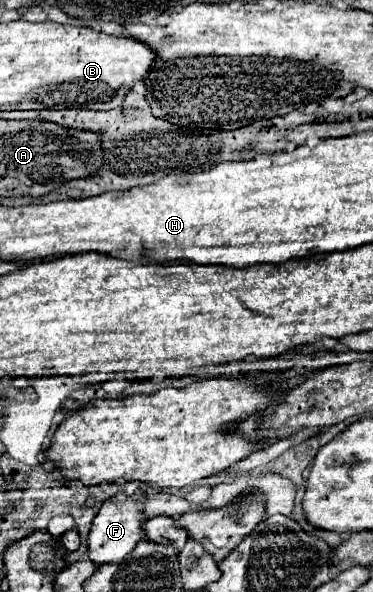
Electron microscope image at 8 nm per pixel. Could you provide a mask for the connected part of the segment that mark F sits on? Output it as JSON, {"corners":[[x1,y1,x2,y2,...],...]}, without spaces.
{"corners":[[138,491,132,497,118,493,102,505,102,509,98,511,98,515,92,521,90,535,88,535,88,559,96,567,108,565,108,563,120,563,136,547,136,543,144,539,144,529,142,529,144,517,140,511,140,507,144,507,144,503,146,503,146,495]]}

